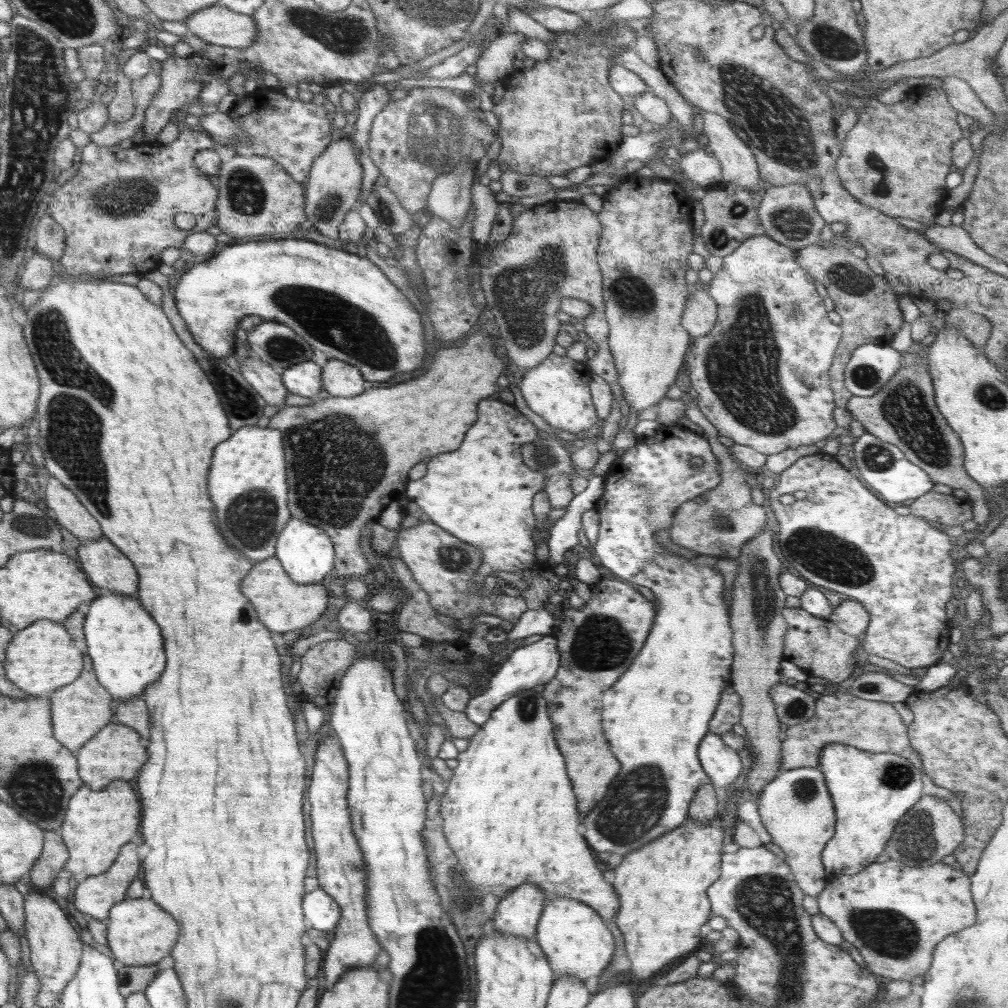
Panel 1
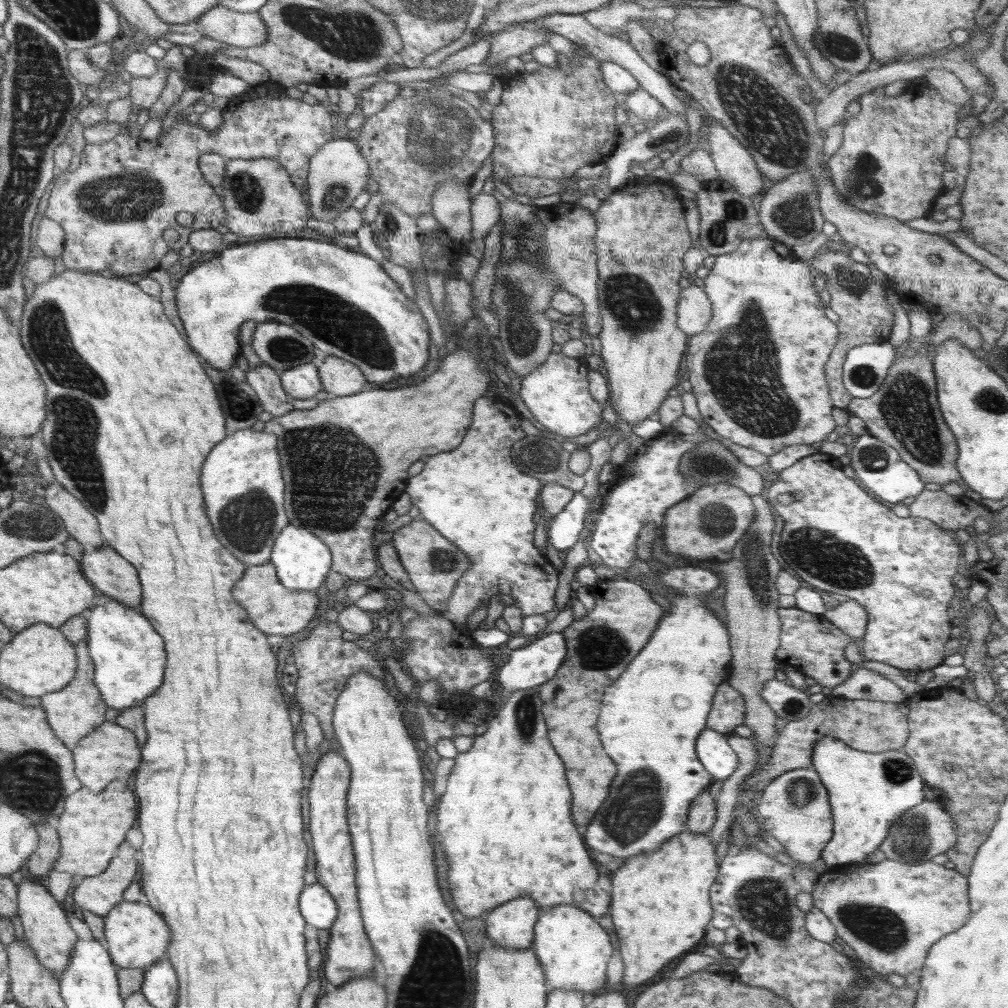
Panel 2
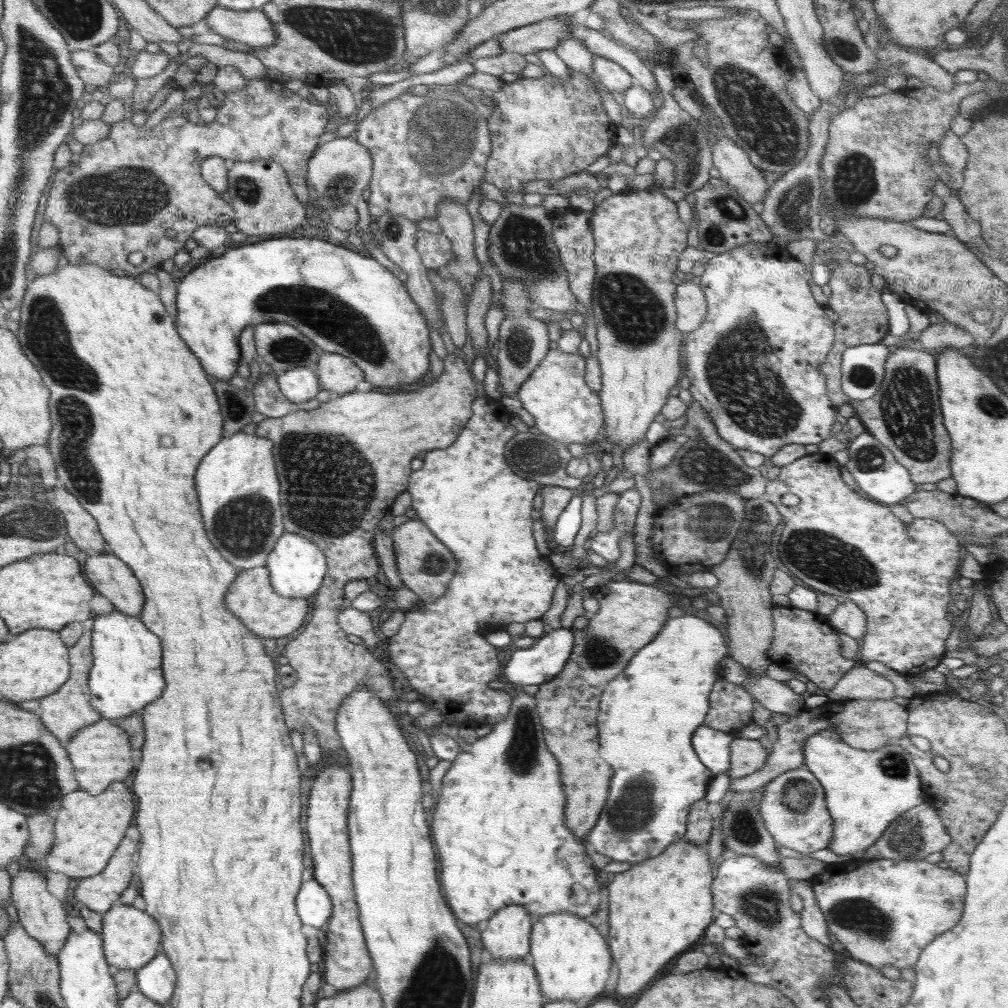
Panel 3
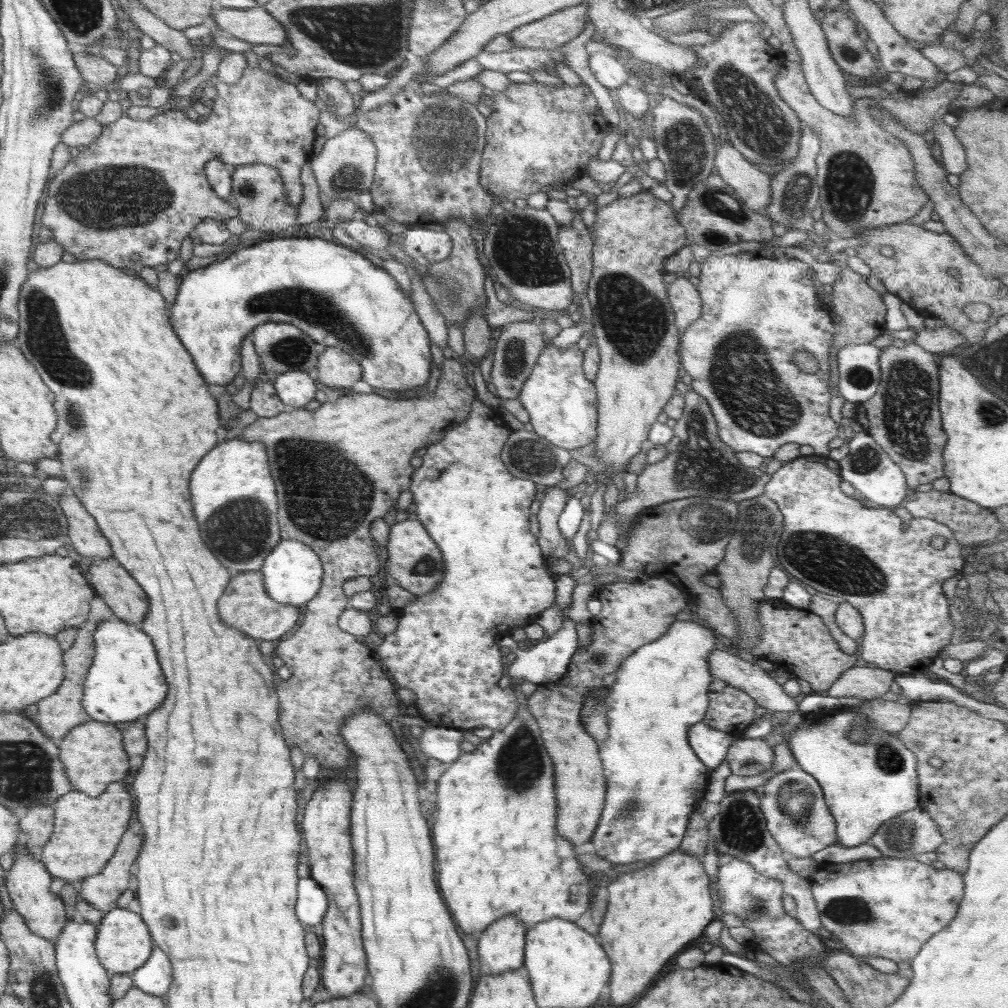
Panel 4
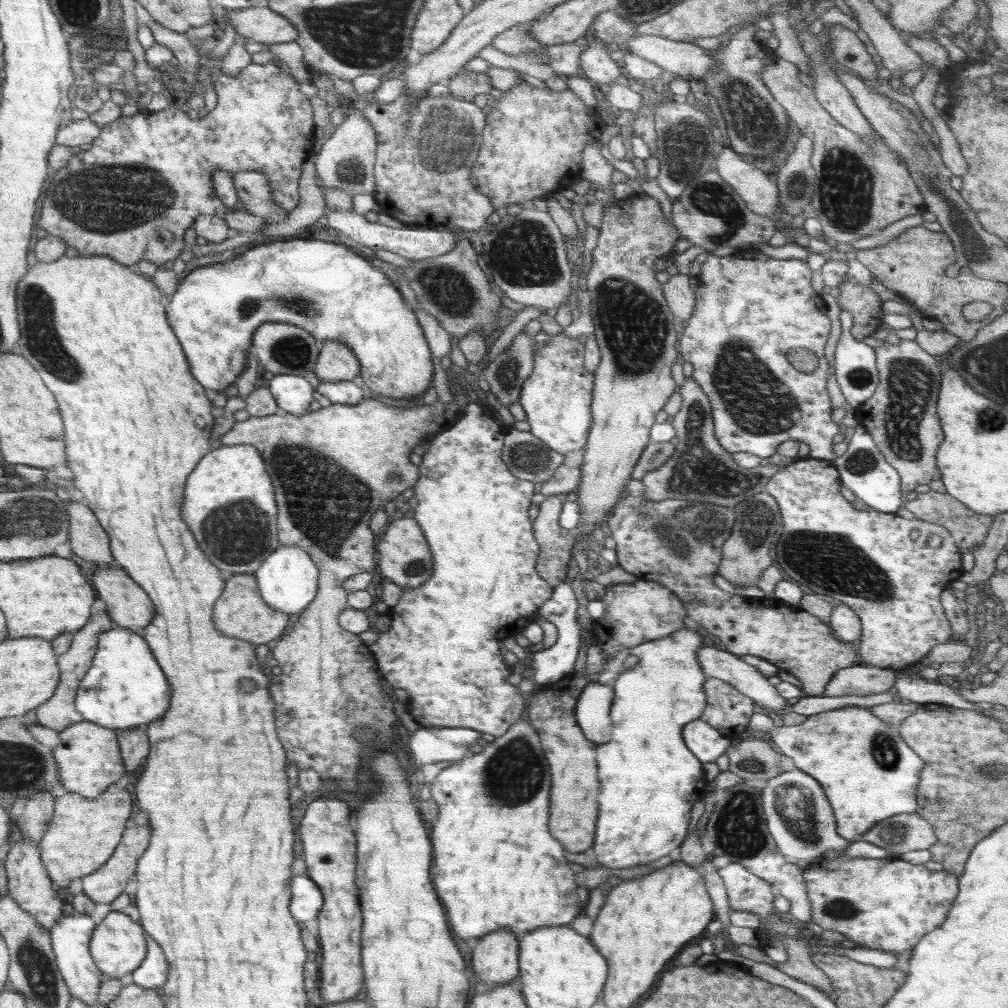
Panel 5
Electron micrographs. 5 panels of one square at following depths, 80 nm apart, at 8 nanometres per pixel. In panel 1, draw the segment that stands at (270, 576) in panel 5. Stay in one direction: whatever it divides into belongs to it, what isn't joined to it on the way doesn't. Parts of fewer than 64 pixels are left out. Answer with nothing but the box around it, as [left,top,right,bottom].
[275,517,335,585]

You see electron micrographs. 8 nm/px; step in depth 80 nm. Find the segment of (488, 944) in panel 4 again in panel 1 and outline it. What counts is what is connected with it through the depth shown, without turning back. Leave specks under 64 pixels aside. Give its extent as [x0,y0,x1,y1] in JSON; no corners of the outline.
[492,884,545,942]

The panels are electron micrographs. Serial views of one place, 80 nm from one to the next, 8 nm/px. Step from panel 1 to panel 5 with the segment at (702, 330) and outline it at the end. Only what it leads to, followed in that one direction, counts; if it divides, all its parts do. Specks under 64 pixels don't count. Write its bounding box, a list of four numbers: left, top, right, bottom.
[663,273,696,325]

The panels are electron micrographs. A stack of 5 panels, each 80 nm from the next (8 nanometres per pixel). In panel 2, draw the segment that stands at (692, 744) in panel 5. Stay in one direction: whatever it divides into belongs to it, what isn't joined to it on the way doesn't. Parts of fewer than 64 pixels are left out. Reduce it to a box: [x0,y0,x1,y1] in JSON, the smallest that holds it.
[695,728,738,781]

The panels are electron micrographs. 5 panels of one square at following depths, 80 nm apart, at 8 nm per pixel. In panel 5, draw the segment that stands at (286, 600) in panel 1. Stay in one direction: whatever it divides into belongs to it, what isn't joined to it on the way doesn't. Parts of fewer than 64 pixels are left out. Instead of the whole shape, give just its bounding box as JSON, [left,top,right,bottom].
[214,574,294,646]

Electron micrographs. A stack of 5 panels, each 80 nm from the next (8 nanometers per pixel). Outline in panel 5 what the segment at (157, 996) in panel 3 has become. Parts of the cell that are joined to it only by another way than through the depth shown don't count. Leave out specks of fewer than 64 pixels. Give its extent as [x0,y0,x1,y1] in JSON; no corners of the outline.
[132,933,169,990]

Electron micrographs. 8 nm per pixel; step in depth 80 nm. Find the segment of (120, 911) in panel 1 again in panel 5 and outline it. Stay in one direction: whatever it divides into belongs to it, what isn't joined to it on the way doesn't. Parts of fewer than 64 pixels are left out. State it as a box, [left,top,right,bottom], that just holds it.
[90,912,146,980]

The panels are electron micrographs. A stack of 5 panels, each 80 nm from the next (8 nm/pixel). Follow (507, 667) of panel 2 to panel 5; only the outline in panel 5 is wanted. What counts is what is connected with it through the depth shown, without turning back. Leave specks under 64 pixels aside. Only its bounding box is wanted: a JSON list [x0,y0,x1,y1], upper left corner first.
[512,581,580,687]

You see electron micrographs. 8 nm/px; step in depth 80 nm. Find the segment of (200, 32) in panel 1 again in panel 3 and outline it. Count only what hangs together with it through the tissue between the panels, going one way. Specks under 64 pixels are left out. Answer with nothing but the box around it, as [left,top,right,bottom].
[206,4,277,47]

